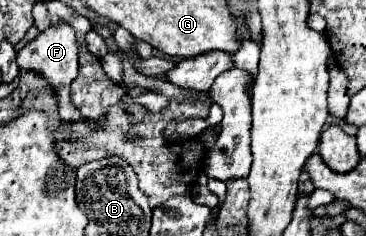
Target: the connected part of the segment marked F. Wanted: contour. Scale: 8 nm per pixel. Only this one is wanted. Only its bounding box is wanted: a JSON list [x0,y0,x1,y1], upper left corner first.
[17,23,81,121]

